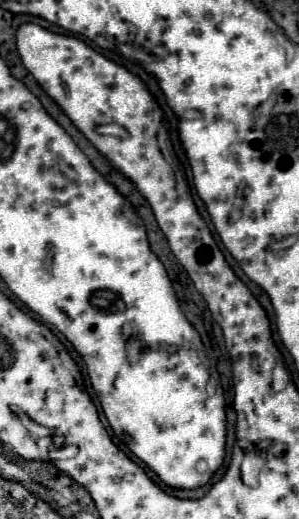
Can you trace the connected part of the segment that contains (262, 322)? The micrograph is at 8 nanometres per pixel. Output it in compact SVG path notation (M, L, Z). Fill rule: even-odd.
M25 23L17 29L17 49L21 55L23 65L27 67L27 71L37 79L37 83L43 87L43 91L63 109L63 113L73 121L73 125L97 147L97 151L117 169L121 171L135 187L137 191L147 199L147 203L153 209L153 215L157 219L159 229L163 231L163 235L169 241L169 247L173 251L173 255L177 257L177 261L185 267L185 271L189 273L191 281L195 283L195 289L205 297L209 311L213 315L213 319L221 325L223 329L224 339L245 339L251 359L255 355L255 359L259 361L261 367L271 367L275 363L277 357L277 347L271 339L271 329L269 329L269 321L267 315L263 311L263 307L257 303L257 299L251 295L251 291L237 279L237 275L233 273L233 269L227 265L223 253L219 251L215 239L211 239L211 231L207 227L207 223L201 219L201 215L195 209L193 199L179 199L177 191L175 191L175 179L173 179L173 171L169 167L169 163L161 157L159 147L155 147L155 135L153 135L153 125L161 125L161 109L159 105L153 101L153 97L149 95L149 91L145 89L143 81L139 77L135 77L133 73L129 73L125 67L113 63L111 59L103 57L101 53L93 51L89 45L85 45L83 41L75 39L75 37L67 37L67 35L57 35L51 33L35 23ZM99 123L117 123L121 127L125 127L129 131L127 139L121 137L109 137L109 135L99 135L95 131L95 127Z

